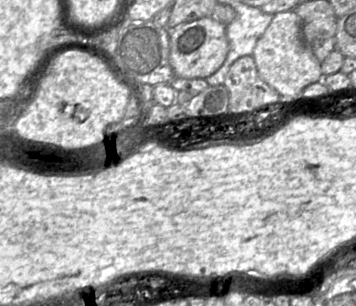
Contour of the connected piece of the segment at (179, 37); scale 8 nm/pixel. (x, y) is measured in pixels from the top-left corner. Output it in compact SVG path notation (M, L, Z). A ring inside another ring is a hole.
M212 17L182 23L169 29L169 40L169 61L176 78L206 79L220 69L229 52L226 25Z

